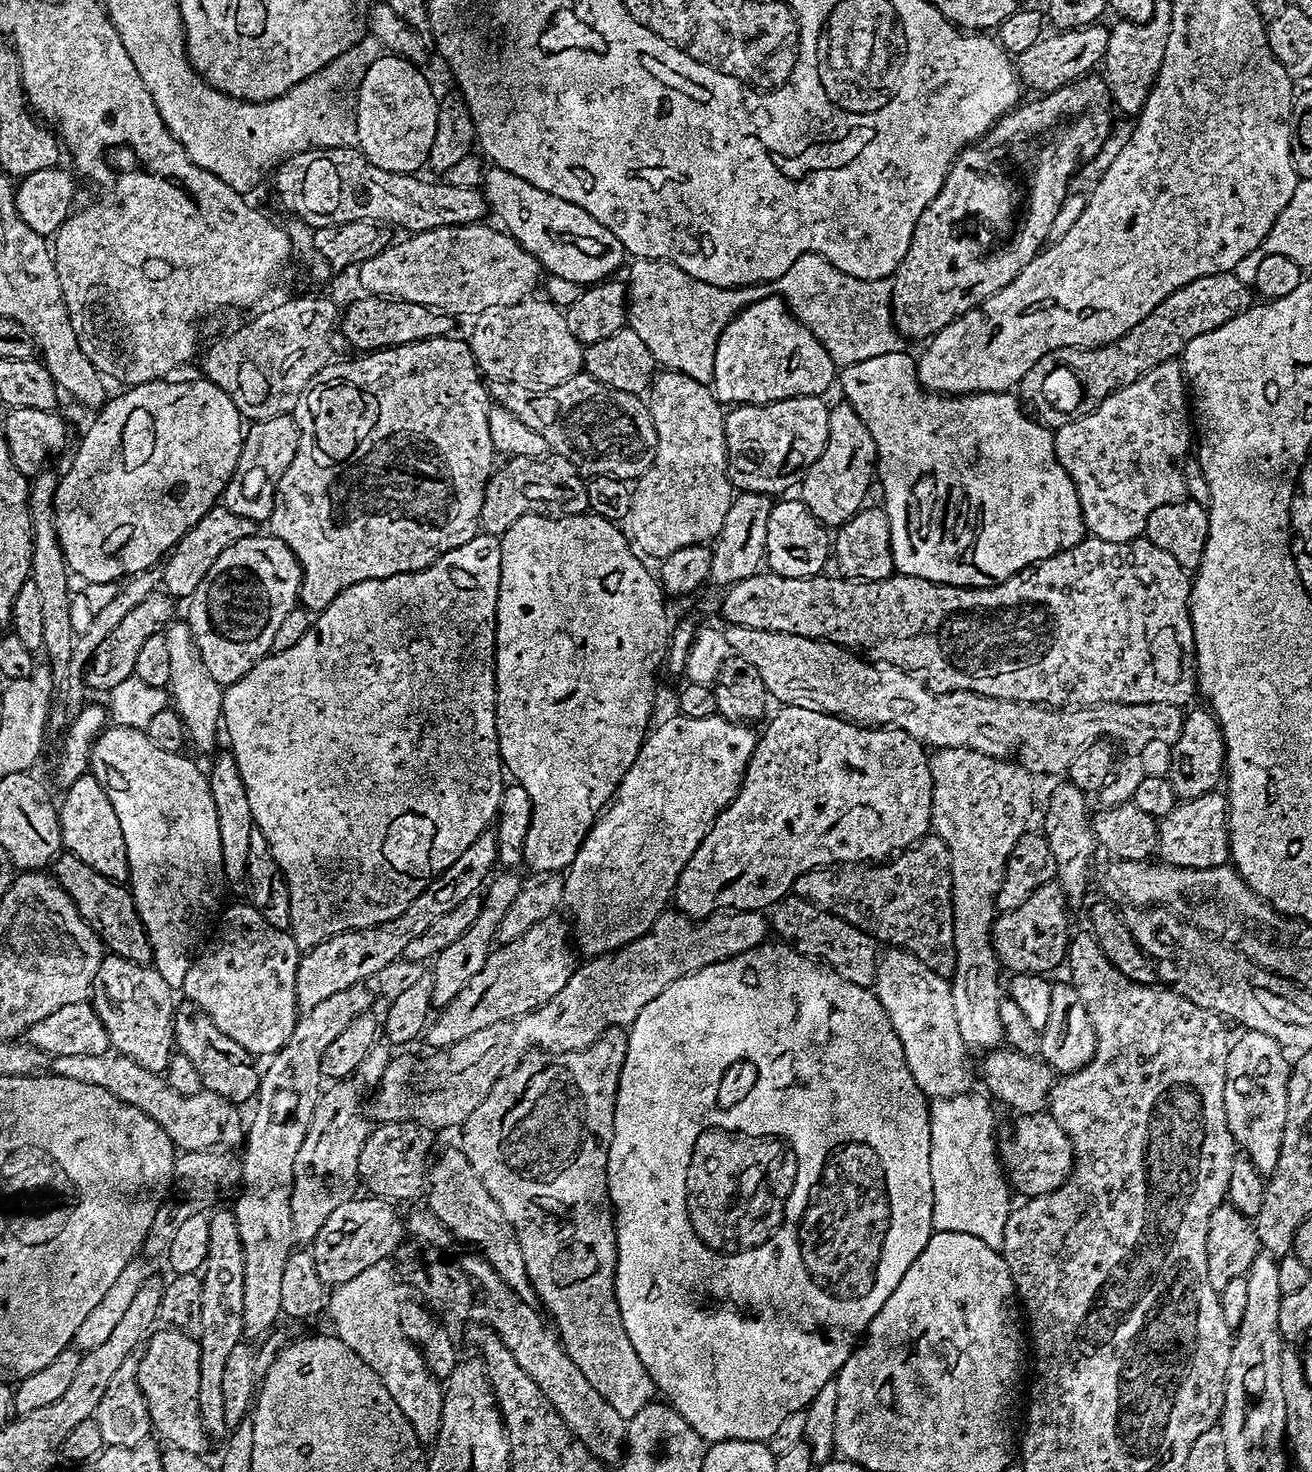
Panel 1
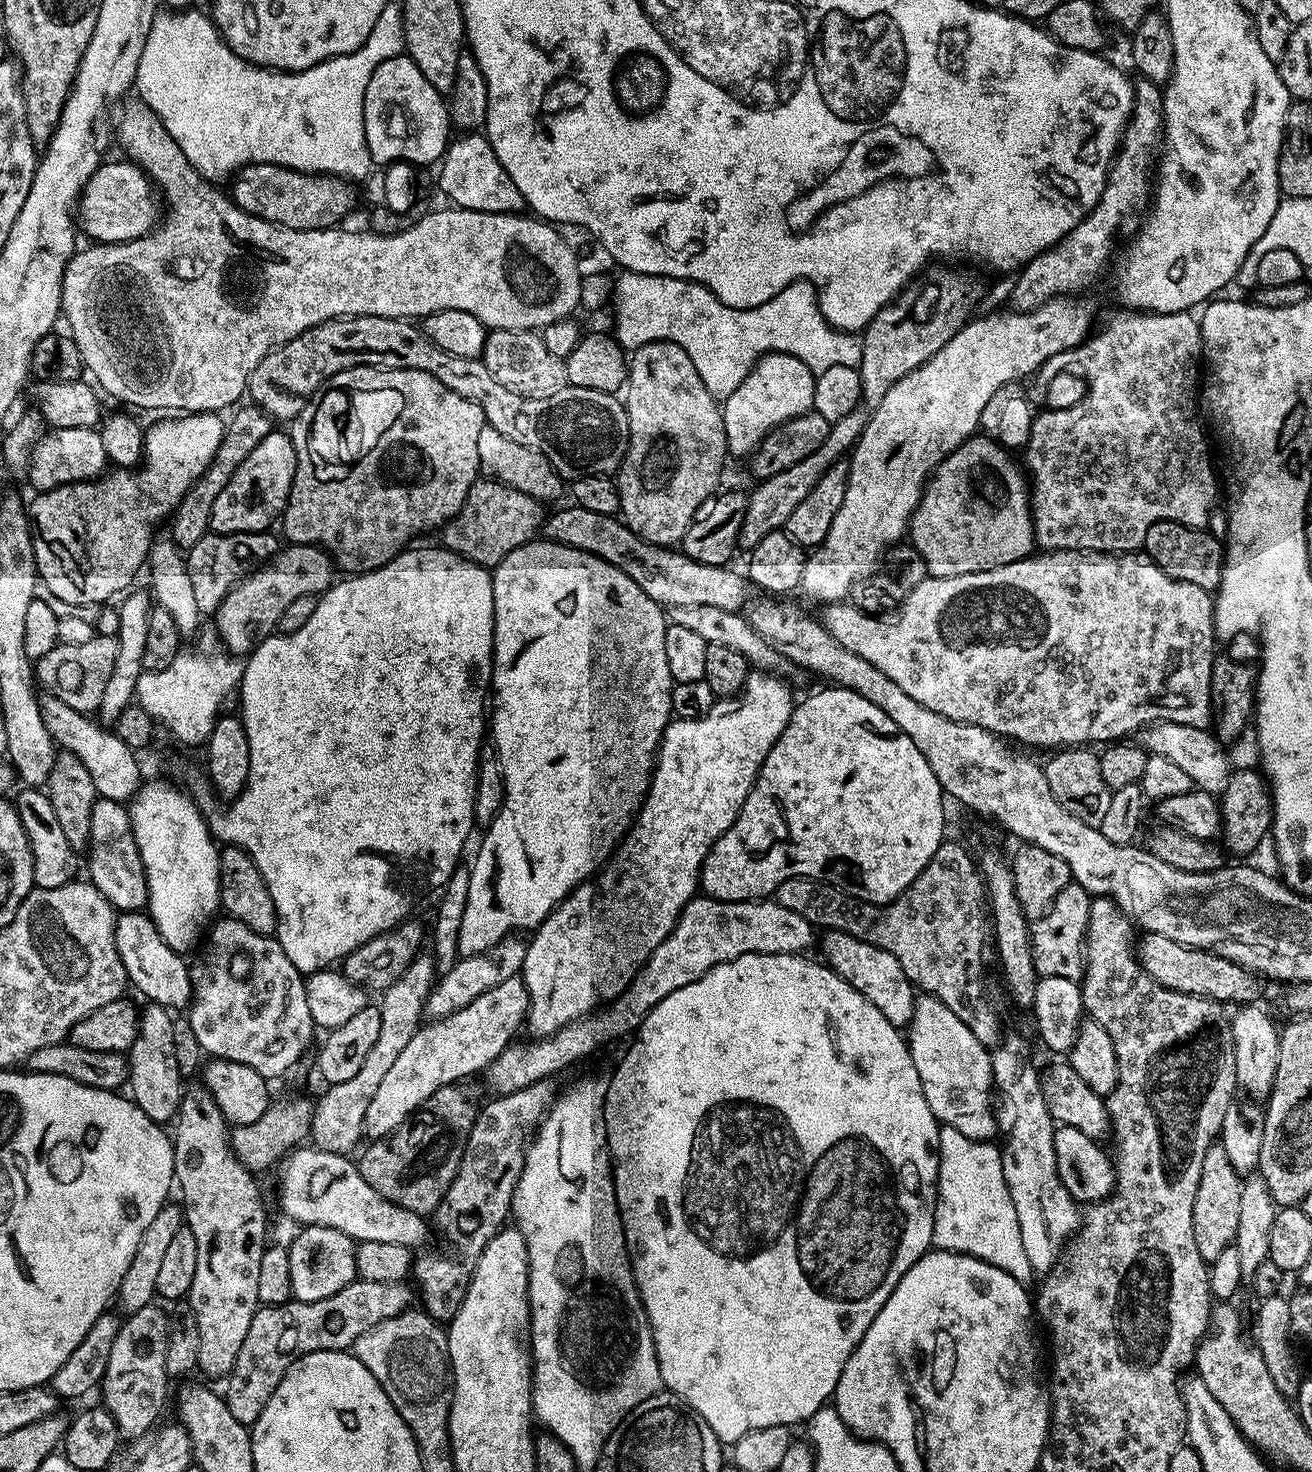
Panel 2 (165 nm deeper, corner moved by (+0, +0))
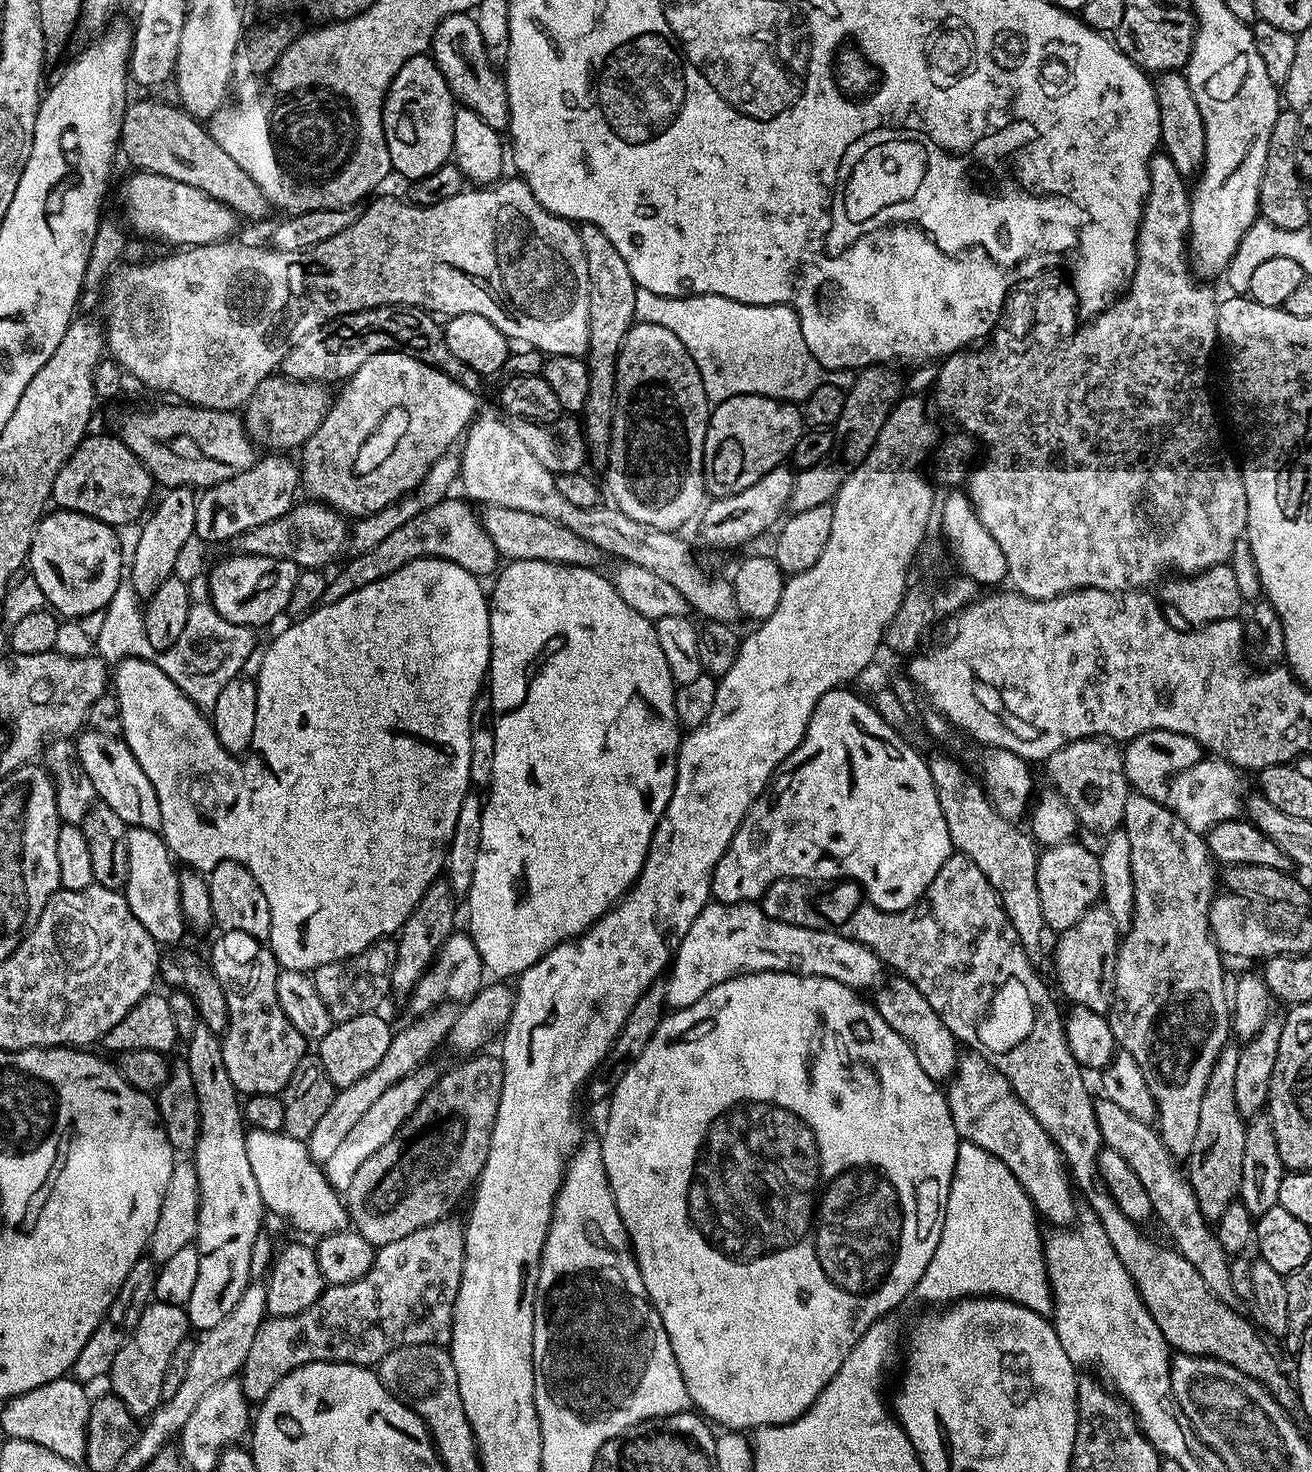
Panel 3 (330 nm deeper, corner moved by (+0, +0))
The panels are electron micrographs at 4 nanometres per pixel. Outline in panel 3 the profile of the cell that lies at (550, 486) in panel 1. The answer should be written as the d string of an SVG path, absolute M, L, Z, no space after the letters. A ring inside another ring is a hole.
M449 498L438 502L438 506L430 506L430 510L422 510L422 514L398 526L394 534L389 534L380 545L374 546L370 554L351 557L347 561L349 564L336 577L333 575L329 579L323 603L338 602L346 598L346 594L354 594L354 590L362 590L362 586L370 586L370 582L378 582L415 560L454 562L454 566L462 566L462 570L466 570L471 576L491 577L498 568L494 542L490 542L490 534L486 534L477 509L467 499L459 499Z

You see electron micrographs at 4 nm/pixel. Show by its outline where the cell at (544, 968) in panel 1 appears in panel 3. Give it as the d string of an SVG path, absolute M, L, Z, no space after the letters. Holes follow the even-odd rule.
M421 1066L394 1086L390 1086L390 1090L386 1090L386 1094L380 1095L370 1106L370 1110L366 1110L366 1114L362 1114L361 1120L346 1133L346 1139L342 1141L342 1146L334 1149L334 1154L329 1160L323 1161L322 1167L326 1178L330 1182L330 1186L334 1186L336 1192L346 1194L350 1190L350 1182L354 1182L354 1174L358 1174L362 1162L366 1162L366 1158L370 1158L370 1154L382 1150L382 1146L386 1146L386 1142L390 1142L394 1138L396 1131L410 1118L410 1114L414 1114L414 1110L422 1102L424 1095L432 1089L432 1085L436 1083L437 1079L438 1072L435 1072L432 1066Z

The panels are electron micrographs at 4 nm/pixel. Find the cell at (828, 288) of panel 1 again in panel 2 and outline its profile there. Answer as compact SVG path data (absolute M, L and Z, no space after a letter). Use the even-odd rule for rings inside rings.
M627 270L621 271L619 274L621 276L616 276L614 280L614 305L616 304L616 332L614 331L614 339L625 350L631 350L631 348L633 348L632 350L639 350L645 348L650 342L658 342L659 340L669 340L678 346L682 346L682 350L686 350L686 354L690 354L690 362L694 362L694 370L698 370L698 378L702 378L702 382L706 382L706 390L710 390L710 394L718 402L730 398L730 394L734 394L734 390L738 390L738 386L742 386L742 378L750 375L752 367L770 352L790 354L794 358L806 362L806 366L810 366L810 370L817 374L830 370L830 366L850 366L851 368L859 369L862 362L861 337L851 332L842 332L826 322L826 318L820 313L820 304L816 301L816 288L808 280L795 280L790 286L786 286L781 292L774 294L774 298L770 298L770 302L762 302L762 306L757 308L731 308L726 306L704 285L696 284L692 280L679 280L669 276L651 276L650 274L629 272Z

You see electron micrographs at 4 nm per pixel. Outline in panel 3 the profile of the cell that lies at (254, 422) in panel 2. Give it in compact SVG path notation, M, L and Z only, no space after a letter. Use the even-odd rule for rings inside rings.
M273 374L258 382L258 390L250 394L248 403L242 409L244 429L252 443L261 449L268 448L264 450L303 449L314 430L322 426L322 418L326 418L328 408L332 405L333 393L328 393L324 388L327 387L323 383L303 384L283 374Z

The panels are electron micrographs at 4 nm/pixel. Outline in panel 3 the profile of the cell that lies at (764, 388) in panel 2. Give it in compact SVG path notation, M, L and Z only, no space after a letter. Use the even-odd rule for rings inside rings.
M735 396L711 409L704 443L704 486L712 498L738 494L746 486L754 486L762 474L781 467L791 457L798 438L806 431L803 411L795 403L769 396Z

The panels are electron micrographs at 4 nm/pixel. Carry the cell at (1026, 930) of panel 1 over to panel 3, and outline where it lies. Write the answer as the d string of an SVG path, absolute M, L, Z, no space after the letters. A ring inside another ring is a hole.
M1102 902L1093 904L1082 918L1078 918L1078 922L1074 922L1074 926L1070 926L1070 930L1055 937L1056 953L1052 960L1056 963L1056 978L1068 1002L1086 1006L1086 1010L1107 1013L1112 1006L1116 951L1121 939L1122 932L1114 914L1110 914Z

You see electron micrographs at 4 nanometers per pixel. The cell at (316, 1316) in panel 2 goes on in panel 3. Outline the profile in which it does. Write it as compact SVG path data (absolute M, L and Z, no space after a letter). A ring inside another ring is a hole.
M445 1218L434 1222L430 1226L426 1226L422 1230L414 1230L414 1234L406 1234L406 1238L398 1238L398 1242L379 1245L374 1262L365 1276L358 1278L358 1282L333 1284L325 1287L324 1292L318 1298L318 1302L314 1302L314 1306L306 1306L306 1310L302 1310L298 1314L290 1314L289 1316L268 1316L265 1318L262 1322L262 1326L258 1326L258 1334L254 1337L254 1343L250 1346L250 1354L246 1354L246 1362L238 1373L238 1379L242 1386L242 1394L246 1394L248 1401L264 1401L270 1394L270 1390L274 1390L274 1386L278 1386L278 1382L282 1382L282 1378L286 1378L286 1374L290 1374L302 1366L313 1364L319 1360L322 1362L330 1362L331 1364L362 1364L365 1366L376 1366L379 1365L382 1357L386 1354L390 1354L392 1350L409 1348L412 1344L451 1345L452 1315L454 1314L456 1299L458 1298L458 1286L462 1282L462 1270L464 1269L464 1224L461 1223L461 1221L458 1222L452 1219L453 1218Z

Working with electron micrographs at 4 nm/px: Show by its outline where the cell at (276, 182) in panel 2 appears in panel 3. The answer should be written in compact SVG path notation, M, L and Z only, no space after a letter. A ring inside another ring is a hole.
M136 100L129 103L122 118L120 143L122 156L125 156L137 172L153 172L162 174L162 178L174 178L174 182L186 182L186 186L194 186L202 190L202 194L210 194L222 206L236 212L237 217L248 220L264 220L270 213L270 205L266 194L252 178L218 146L212 133L201 121L185 112L175 103L163 104L160 100Z

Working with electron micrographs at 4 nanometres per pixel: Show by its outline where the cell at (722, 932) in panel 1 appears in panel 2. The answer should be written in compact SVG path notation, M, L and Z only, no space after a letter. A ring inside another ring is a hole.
M703 894L697 895L682 910L674 930L654 950L651 958L632 981L627 990L595 1014L584 1016L562 1027L553 1036L529 1039L529 1044L513 1042L486 1070L488 1084L493 1093L505 1096L514 1090L522 1090L539 1080L555 1077L555 1072L587 1058L603 1044L619 1036L635 1033L650 1010L662 1002L674 990L698 982L714 966L730 962L747 952L766 954L804 954L812 944L814 929L806 918L786 910L786 906L771 899L763 900L713 900Z

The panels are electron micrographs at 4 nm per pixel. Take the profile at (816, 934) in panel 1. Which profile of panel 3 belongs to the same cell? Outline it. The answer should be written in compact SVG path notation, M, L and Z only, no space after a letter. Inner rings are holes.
M899 974L893 975L891 978L893 980L885 979L875 989L874 1003L878 1014L882 1014L884 1021L907 1042L910 1050L914 1050L914 1058L918 1058L918 1066L922 1066L922 1070L926 1070L926 1074L931 1080L937 1082L951 1080L956 1075L956 1062L962 1055L956 1036L950 1034L946 1022L942 1022L942 1018L938 1018L938 1014L934 1014L930 1002L926 1002L926 998L922 998L918 986L914 986Z

